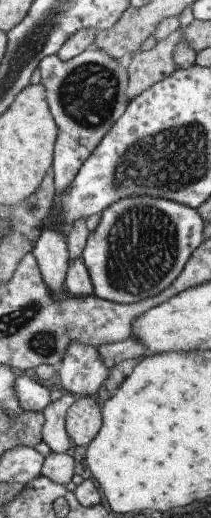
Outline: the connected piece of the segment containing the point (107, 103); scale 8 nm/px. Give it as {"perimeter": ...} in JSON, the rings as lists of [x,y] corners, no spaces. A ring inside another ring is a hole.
{"perimeter":[[[89,46],[66,61],[53,54],[47,55],[38,62],[37,70],[51,118],[57,127],[51,166],[55,200],[67,190],[80,164],[125,110],[129,102],[124,95],[126,68],[119,66],[118,60]]]}

